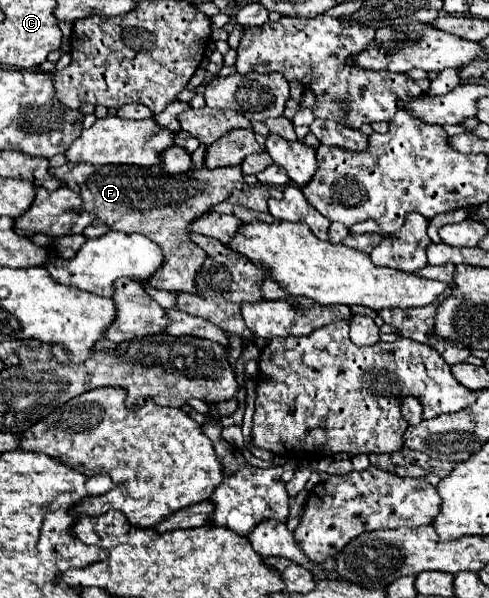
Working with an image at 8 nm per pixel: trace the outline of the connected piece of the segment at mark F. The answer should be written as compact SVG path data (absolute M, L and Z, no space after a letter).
M104 165L98 167L96 175L82 185L80 197L84 199L82 211L94 213L100 221L110 225L110 229L146 235L162 247L166 263L148 279L154 289L192 293L196 291L196 275L208 257L204 255L202 247L192 243L188 227L200 215L212 211L212 205L226 201L236 187L244 187L244 175L238 165L216 169L202 167L182 175L172 175L160 165Z

